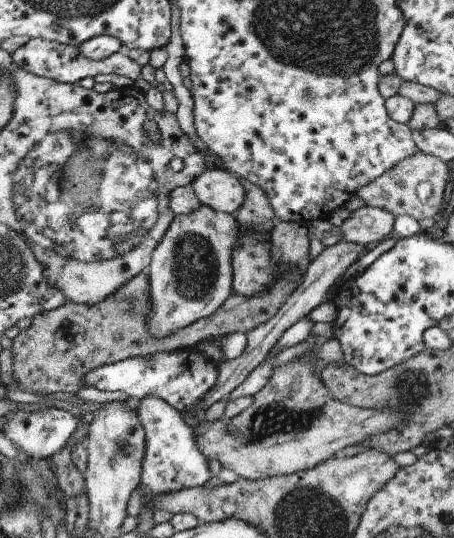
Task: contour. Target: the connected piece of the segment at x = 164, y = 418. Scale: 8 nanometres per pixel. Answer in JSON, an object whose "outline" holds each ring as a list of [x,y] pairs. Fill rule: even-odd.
{"outline":[[[146,395],[144,399],[140,399],[136,413],[146,442],[137,487],[140,489],[140,496],[150,499],[166,493],[176,493],[180,489],[200,487],[212,477],[208,471],[208,462],[196,449],[192,428],[184,423],[179,411],[156,395]]]}

